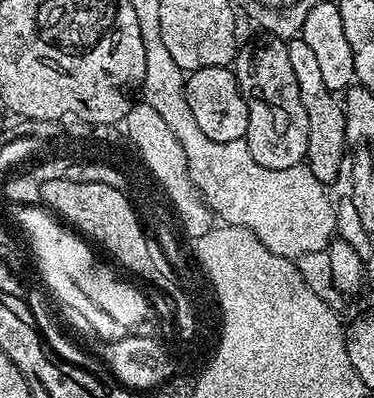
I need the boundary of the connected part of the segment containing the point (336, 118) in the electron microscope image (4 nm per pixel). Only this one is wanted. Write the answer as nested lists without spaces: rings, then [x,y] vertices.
[[[292,38],[287,41],[290,54],[290,66],[294,69],[294,82],[298,82],[298,94],[302,98],[302,106],[306,106],[306,114],[310,122],[310,142],[306,166],[325,186],[331,185],[331,180],[341,179],[342,169],[346,164],[344,143],[349,143],[348,120],[344,116],[344,105],[332,92],[322,78],[320,64],[316,55],[310,51],[310,46],[302,38]]]

